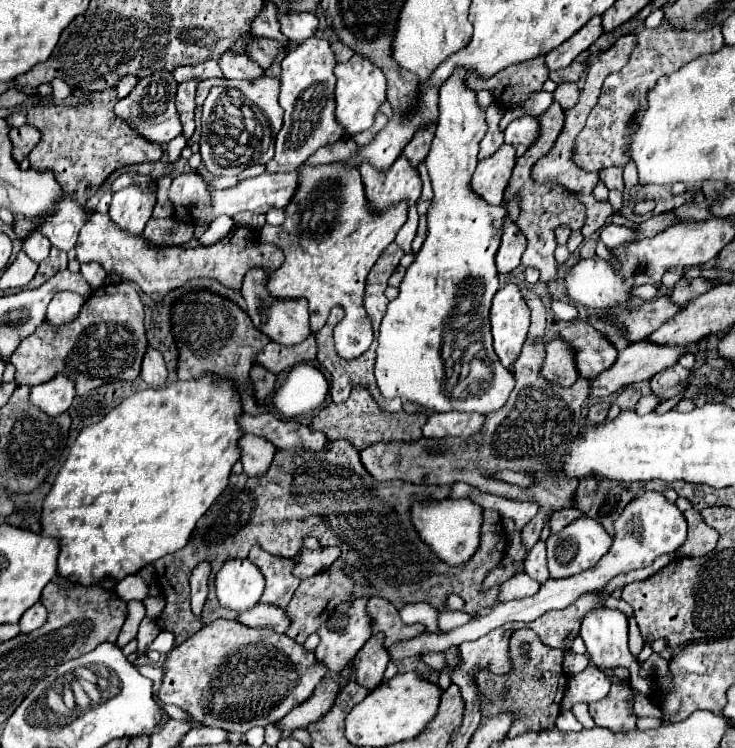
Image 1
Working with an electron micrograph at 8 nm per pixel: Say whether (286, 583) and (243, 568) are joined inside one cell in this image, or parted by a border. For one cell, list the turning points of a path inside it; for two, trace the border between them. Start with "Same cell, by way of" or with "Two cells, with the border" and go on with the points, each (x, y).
Two cells, with the border (248, 558), (254, 566), (258, 567), (258, 570), (262, 571), (266, 581), (261, 602)

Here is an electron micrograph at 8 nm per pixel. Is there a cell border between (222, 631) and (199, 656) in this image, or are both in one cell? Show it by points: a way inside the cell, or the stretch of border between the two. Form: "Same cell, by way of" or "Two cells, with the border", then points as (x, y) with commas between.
Same cell, by way of (222, 637), (205, 642)

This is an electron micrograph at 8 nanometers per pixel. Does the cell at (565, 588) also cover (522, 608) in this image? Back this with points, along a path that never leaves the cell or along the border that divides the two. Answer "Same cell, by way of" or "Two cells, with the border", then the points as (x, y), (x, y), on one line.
Same cell, by way of (546, 604)

